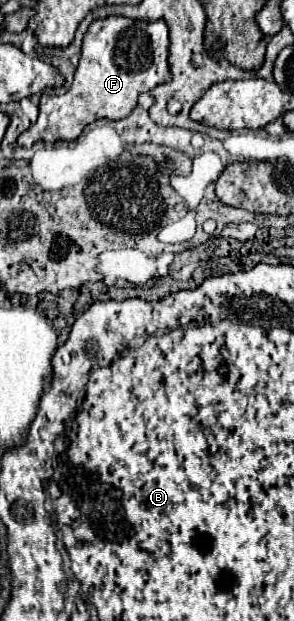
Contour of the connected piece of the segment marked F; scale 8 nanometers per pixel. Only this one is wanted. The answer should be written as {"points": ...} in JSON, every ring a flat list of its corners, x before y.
{"points":[[107,16,103,20,95,20,83,38,83,50,81,60,75,70,75,80,71,88,62,96,42,94,39,104,39,118,37,122,25,130,19,136,19,144,25,148,31,148,35,142,43,140,47,144,53,144,57,140,75,140,81,130,95,122,97,118,109,118,109,120,121,120,131,114,131,110,137,106,137,98,143,92,153,90,155,86,171,80,171,68,169,68,169,26,165,20,133,20,125,16]]}

